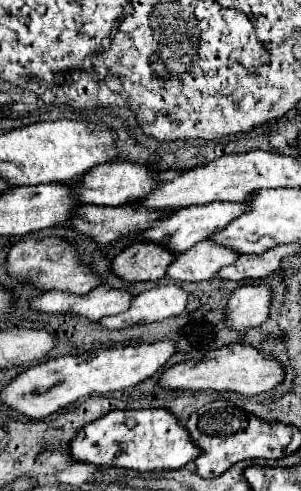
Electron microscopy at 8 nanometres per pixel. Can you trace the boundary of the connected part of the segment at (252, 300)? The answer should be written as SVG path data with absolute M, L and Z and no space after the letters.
M265 282L247 284L235 290L227 306L227 326L231 330L245 330L261 326L271 308L273 290Z

